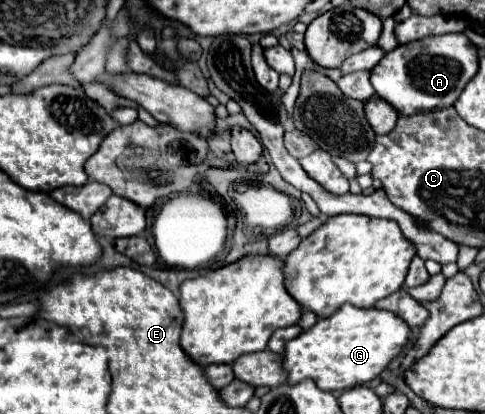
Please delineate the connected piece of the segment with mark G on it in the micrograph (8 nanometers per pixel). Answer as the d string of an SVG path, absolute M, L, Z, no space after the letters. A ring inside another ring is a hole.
M341 305L331 317L319 319L309 331L303 331L299 337L291 339L285 347L285 369L289 371L289 383L297 383L303 379L313 379L323 391L345 391L357 385L363 385L385 371L385 367L409 345L411 329L397 317L385 309L361 309L353 305Z

